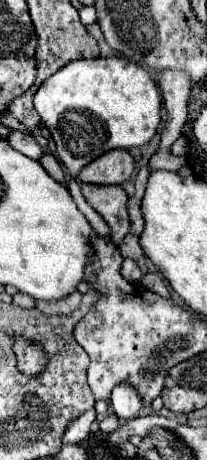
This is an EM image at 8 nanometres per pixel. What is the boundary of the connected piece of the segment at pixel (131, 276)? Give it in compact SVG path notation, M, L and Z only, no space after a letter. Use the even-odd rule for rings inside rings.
M124 260L124 264L122 264L122 276L128 282L140 282L142 272L140 272L140 268L138 268L138 264L134 260Z

